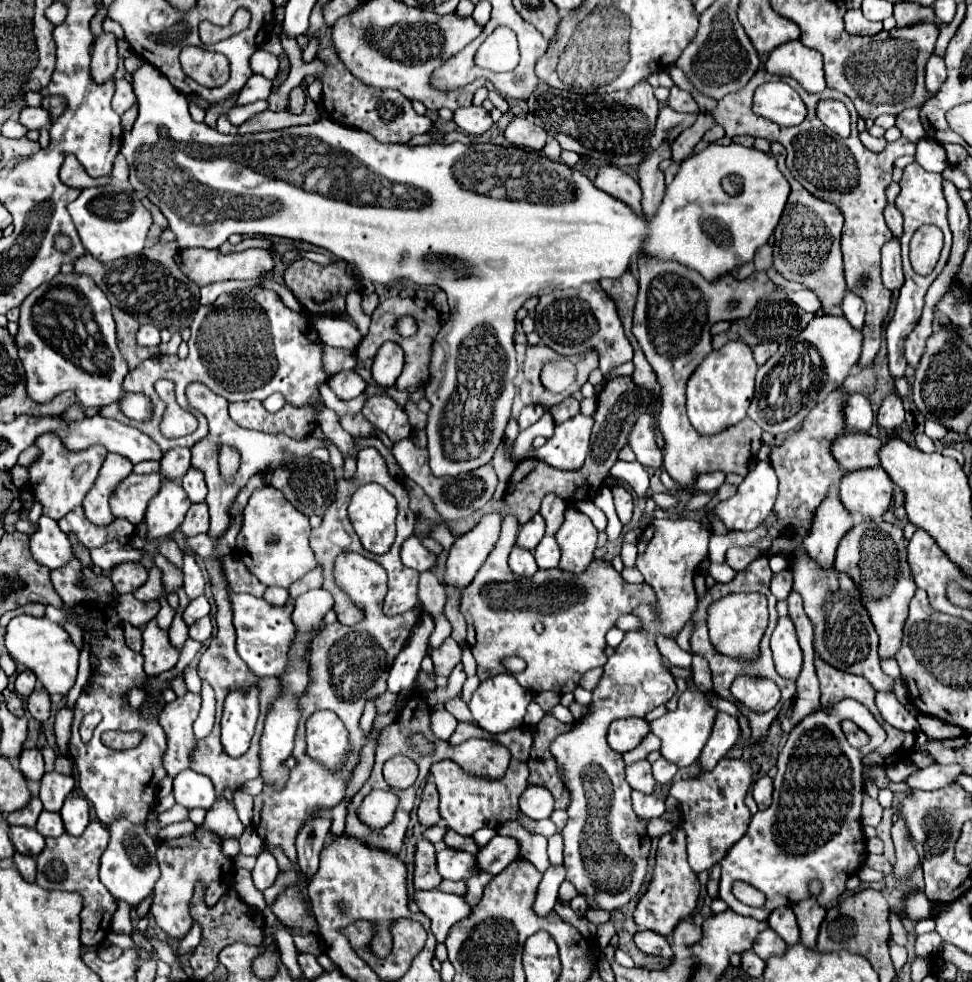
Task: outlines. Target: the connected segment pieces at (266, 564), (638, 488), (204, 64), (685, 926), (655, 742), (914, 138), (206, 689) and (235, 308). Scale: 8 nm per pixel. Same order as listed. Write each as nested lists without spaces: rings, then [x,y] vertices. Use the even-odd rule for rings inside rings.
[[[264,486],[256,490],[246,508],[242,530],[236,538],[236,552],[244,566],[254,574],[264,586],[288,588],[300,580],[306,572],[316,568],[314,554],[308,546],[310,524],[304,514],[300,514],[274,486]]]
[[[616,462],[610,470],[612,476],[616,476],[618,480],[624,480],[624,484],[640,498],[646,496],[648,490],[648,472],[639,462]]]
[[[186,46],[180,52],[180,62],[186,76],[190,76],[194,82],[206,88],[216,88],[226,84],[230,74],[230,66],[224,54],[202,50],[196,46]]]
[[[682,920],[682,922],[674,928],[674,938],[676,938],[676,942],[682,944],[682,946],[694,944],[696,940],[700,940],[700,934],[702,934],[700,926],[696,926],[696,924],[688,922],[688,920]]]
[[[650,733],[634,750],[624,753],[622,755],[623,760],[628,766],[636,761],[645,759],[651,752],[660,750],[660,747],[661,741],[654,734]]]
[[[912,106],[912,112],[904,110],[896,117],[896,126],[900,128],[902,136],[913,143],[917,143],[922,136],[926,135],[924,126],[920,122],[920,110],[922,110],[922,106]],[[914,128],[916,128],[916,132],[914,132]]]
[[[202,680],[202,710],[200,710],[200,716],[198,720],[194,722],[194,734],[196,738],[206,738],[212,730],[212,724],[214,724],[214,690],[208,682]]]
[[[254,288],[254,290],[240,290],[234,294],[218,296],[214,304],[200,306],[194,320],[192,320],[192,338],[190,338],[190,354],[180,360],[178,356],[154,356],[132,368],[124,378],[124,388],[132,392],[142,392],[152,398],[154,418],[146,424],[134,424],[118,408],[102,408],[100,416],[114,418],[118,422],[126,422],[136,426],[138,430],[146,432],[156,444],[160,444],[162,452],[174,446],[192,446],[202,436],[208,434],[208,422],[204,414],[194,410],[198,418],[198,430],[184,438],[164,438],[160,432],[158,413],[163,416],[163,401],[153,390],[154,382],[160,378],[168,378],[176,384],[178,402],[182,408],[190,410],[188,398],[184,390],[192,382],[200,382],[210,388],[210,392],[224,396],[228,402],[240,400],[266,400],[270,394],[280,392],[284,394],[286,402],[294,406],[306,406],[312,398],[318,396],[318,384],[326,382],[326,374],[322,370],[322,342],[312,328],[312,324],[288,310],[282,298],[274,290]]]

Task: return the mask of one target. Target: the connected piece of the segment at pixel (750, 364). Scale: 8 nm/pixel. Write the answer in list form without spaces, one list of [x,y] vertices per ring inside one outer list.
[[[728,342],[720,350],[712,350],[702,360],[686,384],[686,410],[696,432],[704,436],[718,434],[746,418],[746,410],[754,396],[756,368],[752,350],[744,342]]]

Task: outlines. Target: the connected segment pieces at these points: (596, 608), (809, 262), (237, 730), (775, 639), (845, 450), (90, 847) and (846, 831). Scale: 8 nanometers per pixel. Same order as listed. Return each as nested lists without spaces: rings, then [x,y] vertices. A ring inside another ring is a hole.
[[[506,516],[502,520],[498,544],[494,546],[492,554],[486,558],[484,566],[478,570],[476,578],[462,592],[460,612],[464,614],[464,618],[468,622],[466,642],[476,658],[480,680],[486,680],[490,676],[506,672],[502,666],[502,660],[508,656],[518,656],[526,662],[526,670],[520,674],[512,674],[512,676],[518,680],[518,684],[524,690],[528,690],[532,694],[540,694],[544,690],[552,690],[556,694],[574,692],[574,688],[578,686],[578,680],[588,670],[592,670],[596,666],[604,666],[604,662],[606,662],[604,636],[614,626],[616,618],[632,612],[634,606],[638,606],[638,604],[656,606],[654,590],[646,582],[628,584],[614,570],[614,566],[604,558],[592,560],[590,566],[582,574],[572,574],[572,572],[566,572],[560,568],[552,568],[552,570],[538,570],[530,578],[520,578],[516,574],[512,574],[508,565],[508,557],[516,543],[519,530],[516,516]],[[536,622],[542,622],[542,626],[544,626],[544,630],[540,634],[534,632]]]
[[[772,144],[772,156],[778,160],[778,170],[786,176],[786,180],[792,186],[784,214],[774,230],[774,268],[786,280],[806,284],[808,290],[812,290],[822,302],[822,310],[840,306],[846,294],[842,252],[840,252],[840,232],[844,218],[836,206],[814,198],[800,182],[796,182],[796,178],[786,168],[784,146]]]
[[[252,685],[245,691],[230,692],[224,700],[224,712],[220,722],[222,728],[220,744],[224,752],[232,758],[242,756],[250,746],[260,711],[258,693],[258,687]]]
[[[788,616],[778,618],[770,646],[774,652],[776,672],[784,678],[796,680],[800,674],[800,668],[802,668],[802,650],[798,646],[796,630],[794,630],[792,620]]]
[[[844,434],[832,440],[830,452],[844,472],[878,466],[876,450],[882,446],[878,438],[868,434]]]
[[[90,822],[88,828],[84,830],[82,836],[74,838],[70,834],[62,834],[58,838],[46,838],[44,850],[38,854],[38,876],[36,884],[46,888],[46,890],[66,890],[66,892],[78,892],[84,900],[84,908],[80,912],[82,918],[82,932],[80,932],[80,942],[84,946],[98,948],[104,940],[106,934],[110,932],[110,920],[116,910],[116,900],[112,894],[108,894],[108,888],[100,882],[98,870],[100,870],[100,854],[108,846],[108,828],[100,822]]]
[[[842,700],[830,712],[822,708],[804,718],[804,722],[790,732],[786,746],[778,754],[778,774],[774,778],[774,800],[770,808],[752,816],[744,838],[736,842],[720,862],[720,900],[724,900],[730,910],[740,916],[766,920],[768,912],[776,906],[792,906],[812,898],[812,880],[818,880],[822,886],[816,896],[816,902],[822,906],[840,898],[846,880],[860,870],[868,854],[860,822],[862,758],[876,750],[884,738],[884,728],[876,722],[872,712],[856,700]],[[842,718],[856,718],[856,724],[866,730],[870,742],[862,748],[852,748],[840,730]],[[738,880],[766,894],[766,906],[750,908],[742,904],[732,894],[732,886]]]

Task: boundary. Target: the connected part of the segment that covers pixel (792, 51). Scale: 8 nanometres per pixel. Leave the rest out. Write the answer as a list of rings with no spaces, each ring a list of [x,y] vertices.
[[[800,40],[780,44],[766,60],[766,70],[776,76],[794,78],[806,92],[822,92],[826,88],[822,54],[806,48]]]

